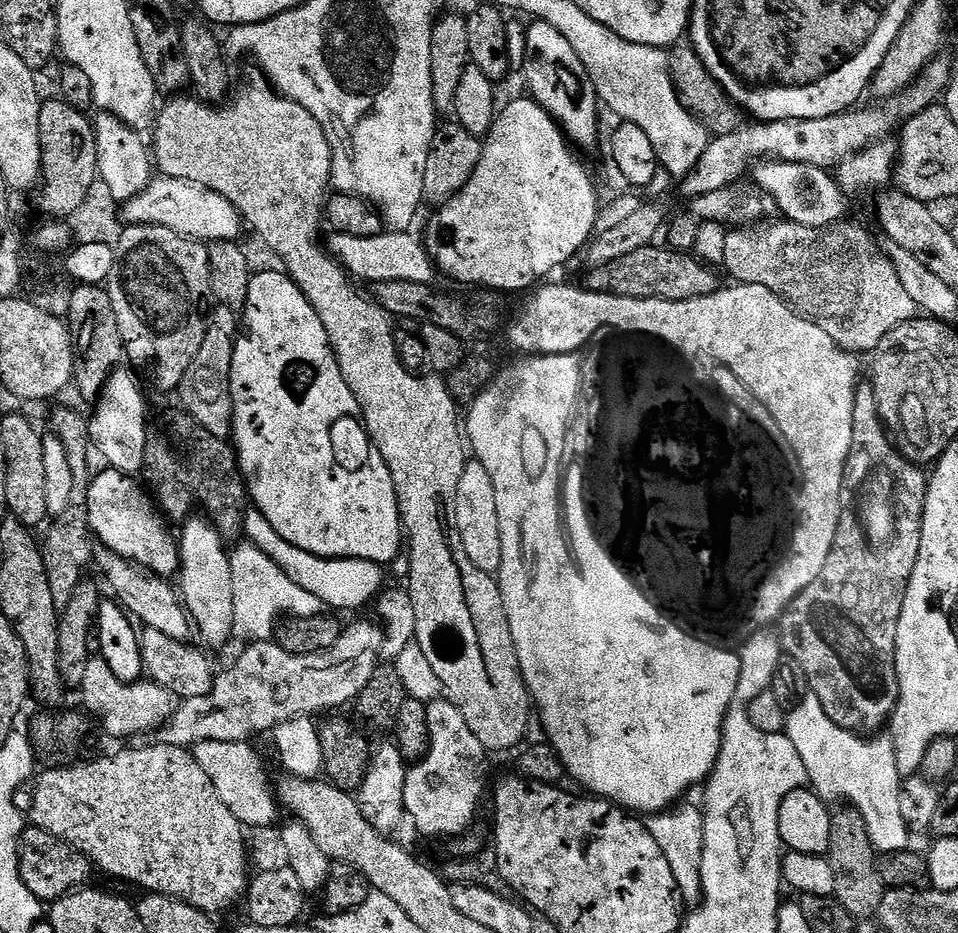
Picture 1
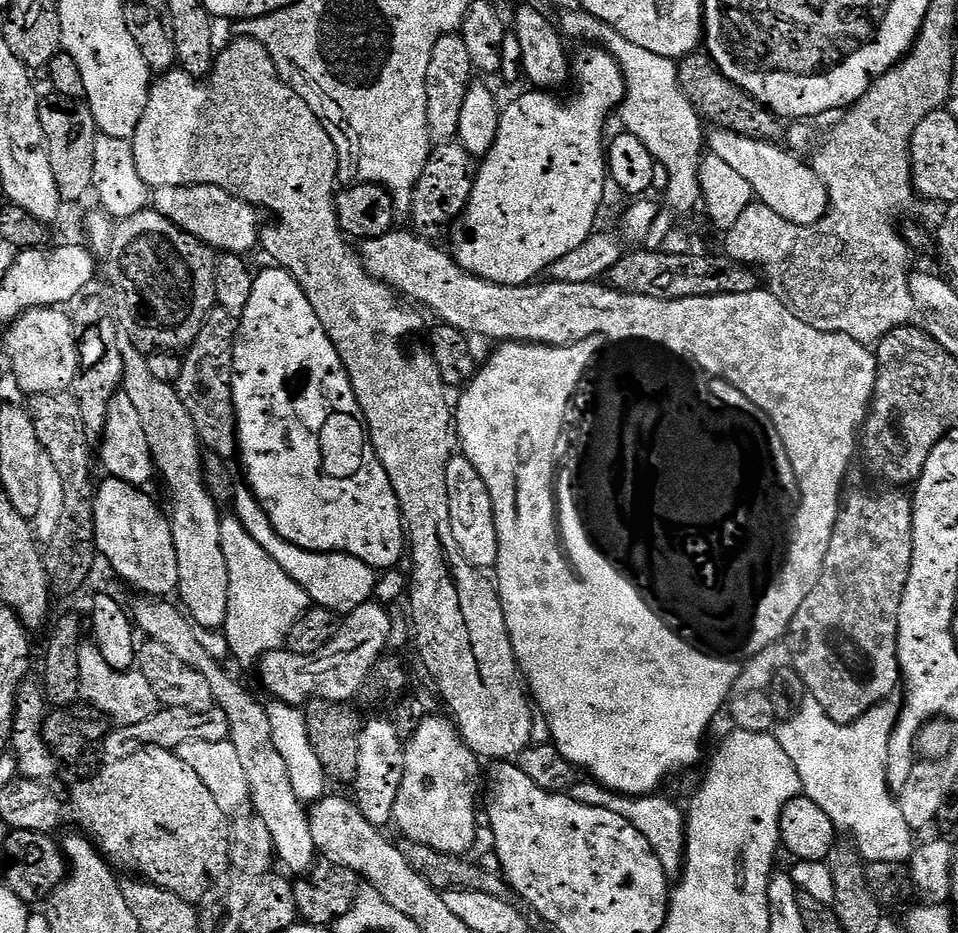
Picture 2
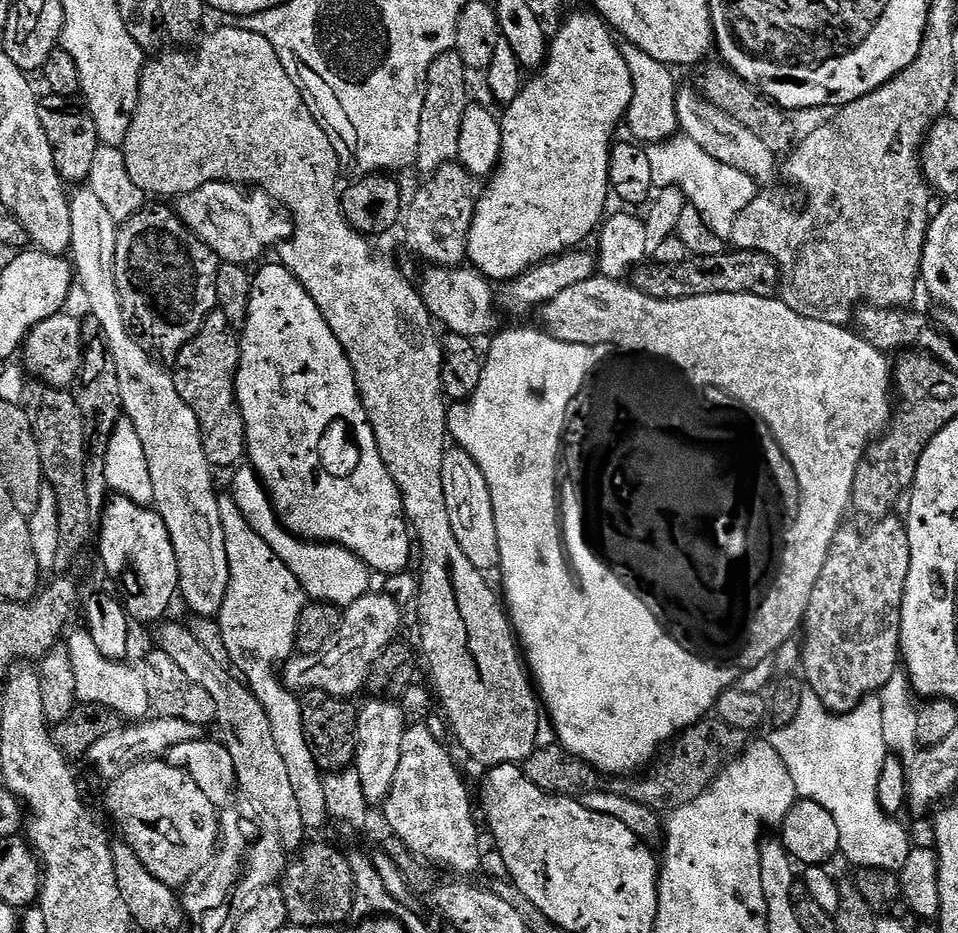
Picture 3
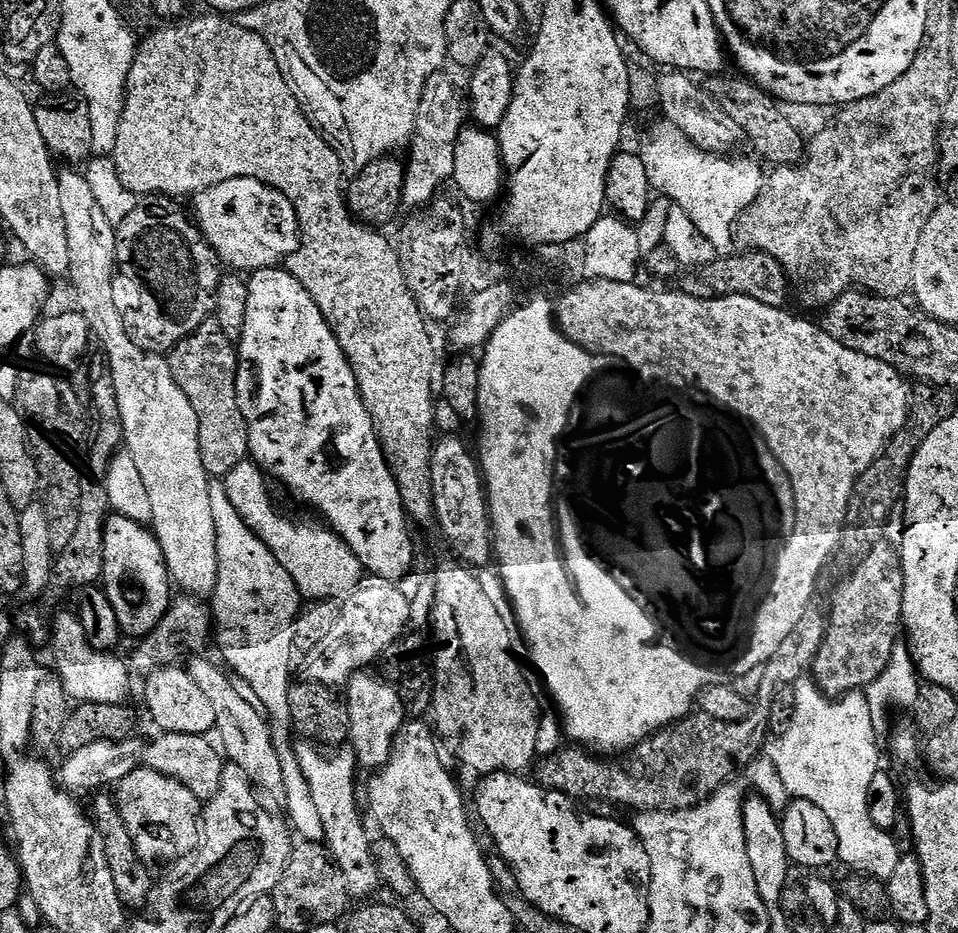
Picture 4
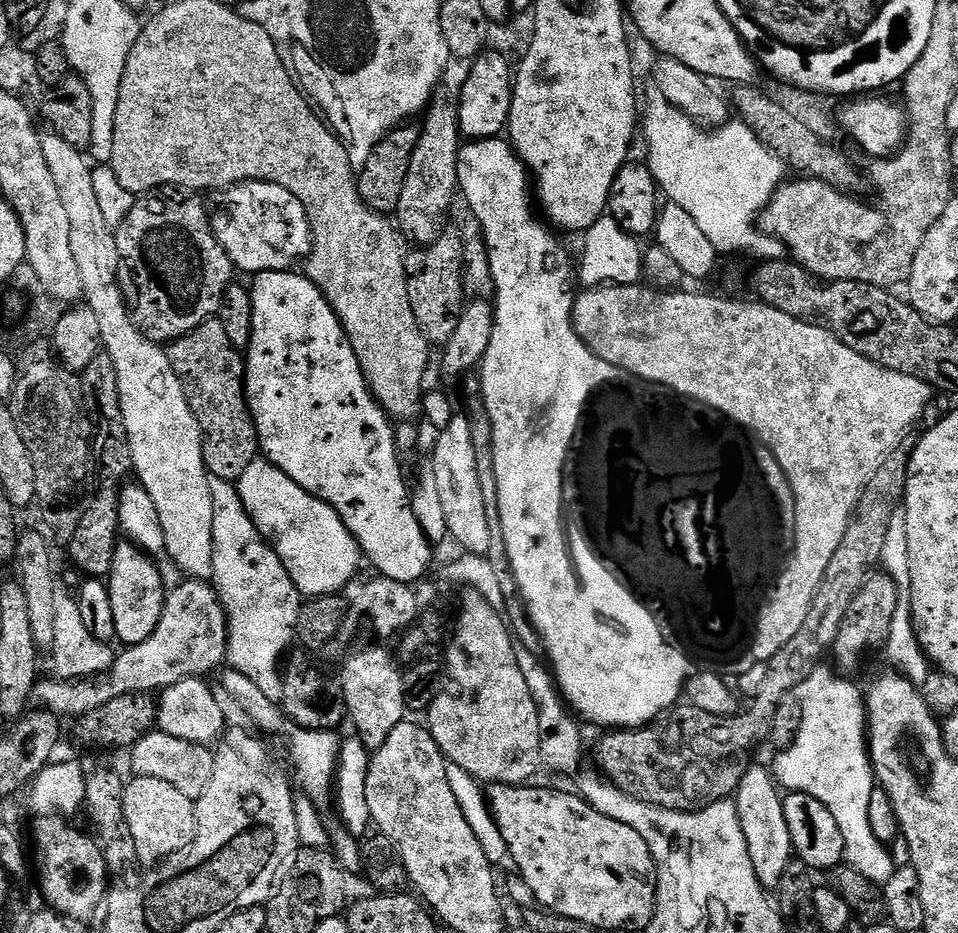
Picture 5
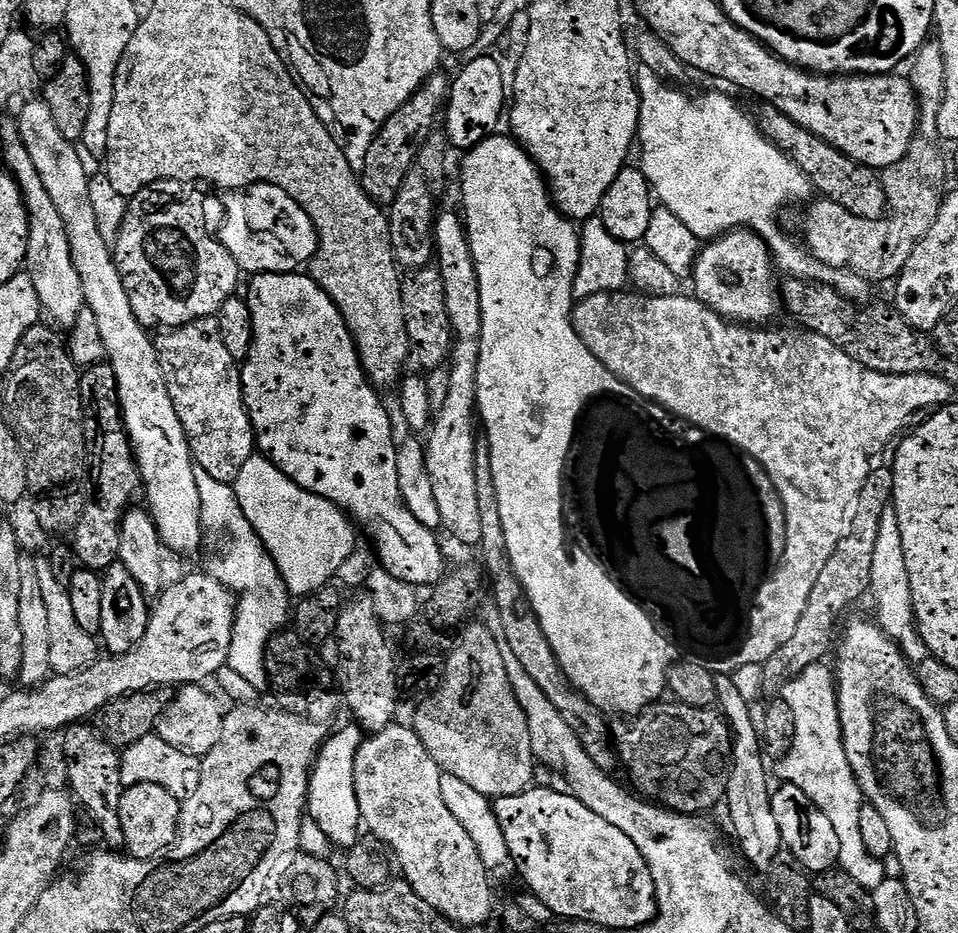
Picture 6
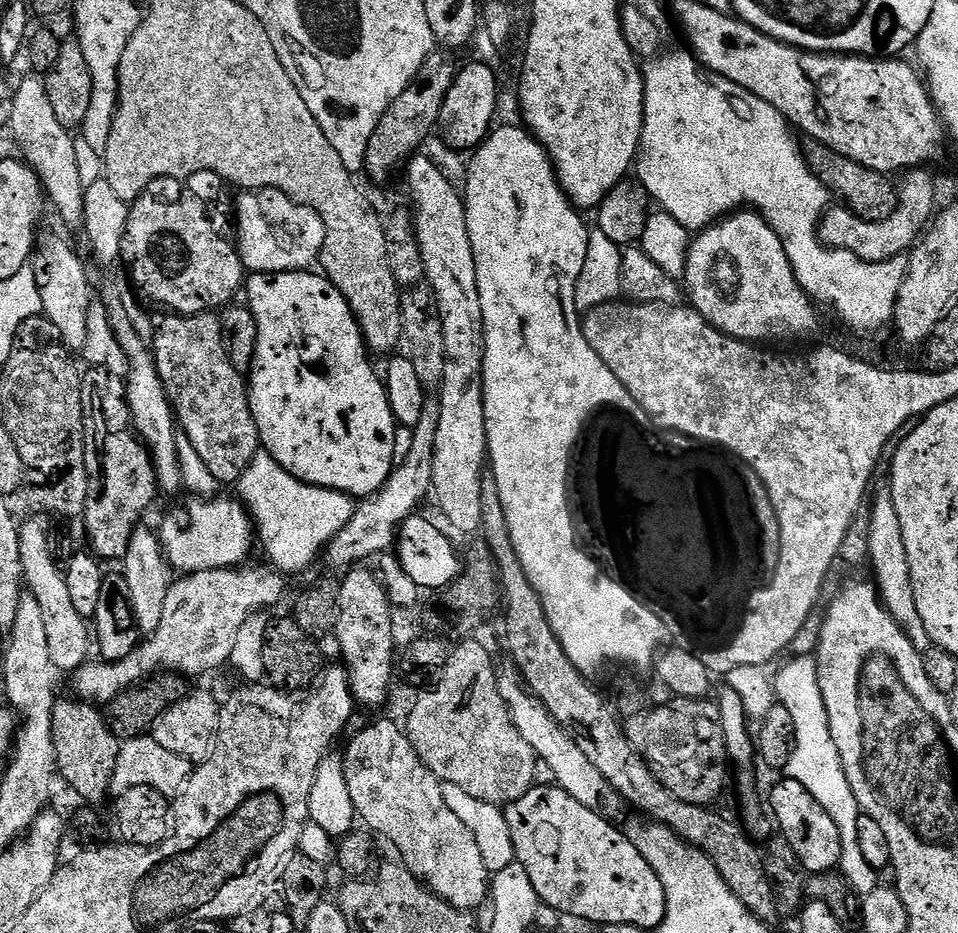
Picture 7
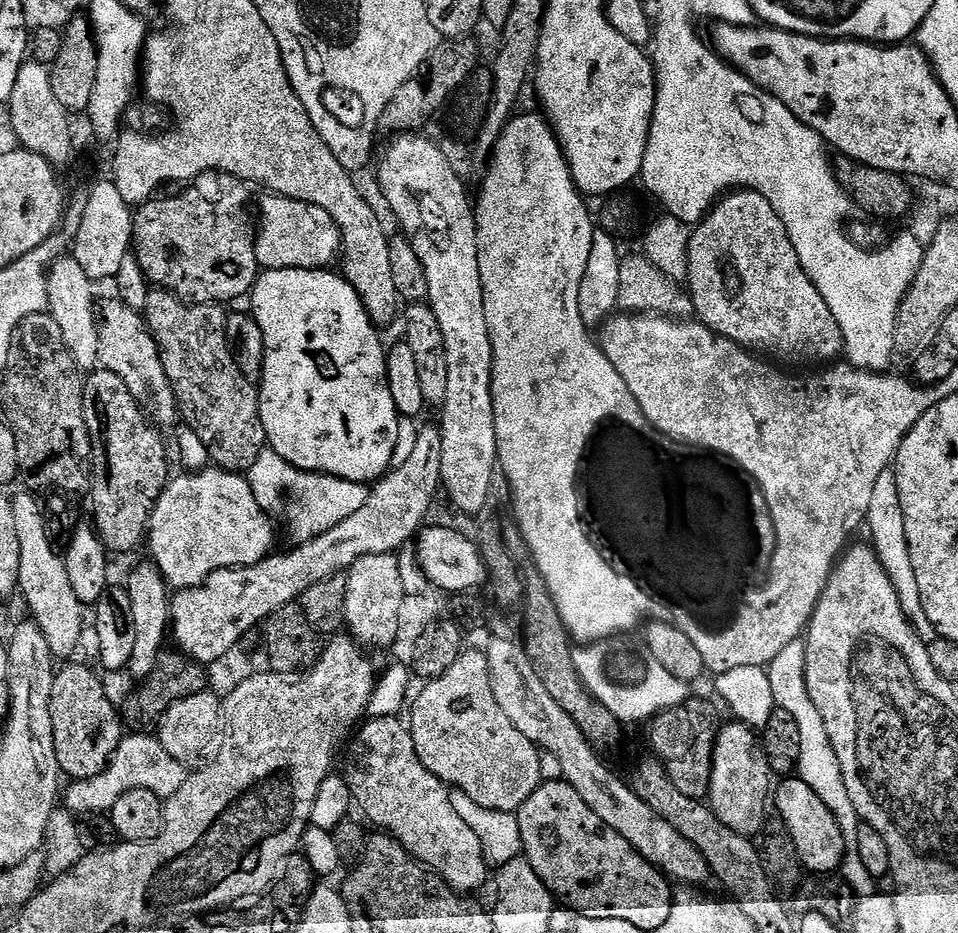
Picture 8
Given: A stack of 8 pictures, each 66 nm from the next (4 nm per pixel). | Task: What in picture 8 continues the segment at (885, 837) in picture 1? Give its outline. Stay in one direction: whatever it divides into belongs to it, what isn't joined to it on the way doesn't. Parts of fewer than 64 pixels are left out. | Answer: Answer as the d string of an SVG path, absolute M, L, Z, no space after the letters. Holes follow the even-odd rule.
M785 650L777 654L766 669L776 699L775 707L786 710L798 722L801 739L801 754L798 765L799 779L804 780L806 786L810 786L810 790L814 790L814 794L818 794L818 798L822 798L822 802L826 802L830 814L834 814L834 818L842 830L844 835L842 879L844 883L852 887L852 891L857 897L874 895L878 892L877 877L867 873L866 866L862 866L862 858L858 858L858 826L862 823L861 818L854 810L854 802L850 802L850 794L846 790L834 746L831 745L830 738L826 734L826 725L822 722L818 707L814 706L810 694L807 693L803 655L799 651L792 651Z

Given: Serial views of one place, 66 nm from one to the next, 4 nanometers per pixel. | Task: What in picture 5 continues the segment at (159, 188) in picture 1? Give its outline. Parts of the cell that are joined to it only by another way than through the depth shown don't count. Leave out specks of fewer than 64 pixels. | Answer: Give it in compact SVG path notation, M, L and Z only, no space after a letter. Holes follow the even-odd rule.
M246 180L242 184L234 184L223 193L220 209L214 212L210 223L216 234L216 241L226 250L233 265L249 274L258 272L283 272L291 269L295 260L303 261L312 253L312 231L306 210L290 190L265 180Z

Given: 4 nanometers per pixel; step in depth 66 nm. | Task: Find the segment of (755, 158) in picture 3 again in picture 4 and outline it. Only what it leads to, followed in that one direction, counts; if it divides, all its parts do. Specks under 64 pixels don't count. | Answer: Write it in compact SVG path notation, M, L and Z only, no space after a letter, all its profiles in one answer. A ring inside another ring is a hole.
M668 70L663 74L665 76L659 77L656 86L659 111L664 111L663 119L678 126L696 146L707 152L728 154L739 140L745 139L744 131L740 129L738 122L734 122L734 118L730 118L730 114L726 114L726 110L719 100L705 85L703 88L696 81L699 79L679 70Z

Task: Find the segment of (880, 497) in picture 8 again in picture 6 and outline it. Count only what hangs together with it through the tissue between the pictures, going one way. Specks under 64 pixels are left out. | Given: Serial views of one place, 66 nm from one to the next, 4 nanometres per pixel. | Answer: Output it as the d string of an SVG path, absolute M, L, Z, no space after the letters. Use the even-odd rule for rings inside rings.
M891 506L882 516L882 526L878 530L878 546L874 546L874 566L870 570L870 582L870 600L876 603L875 623L896 641L909 664L919 666L929 660L928 647L926 642L922 642L922 634L916 625L910 574L906 574L906 554L902 550L902 530L898 528L896 509Z

